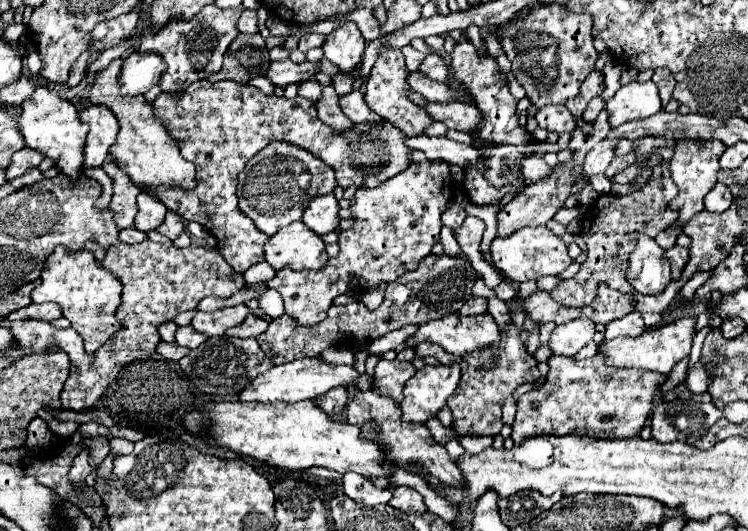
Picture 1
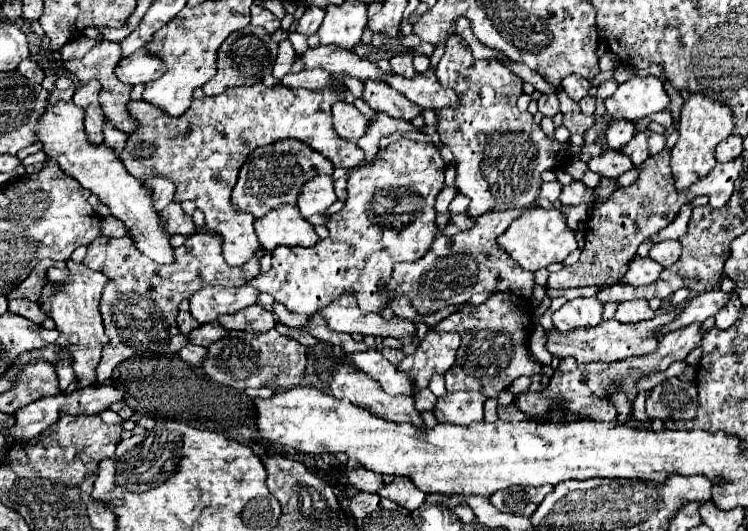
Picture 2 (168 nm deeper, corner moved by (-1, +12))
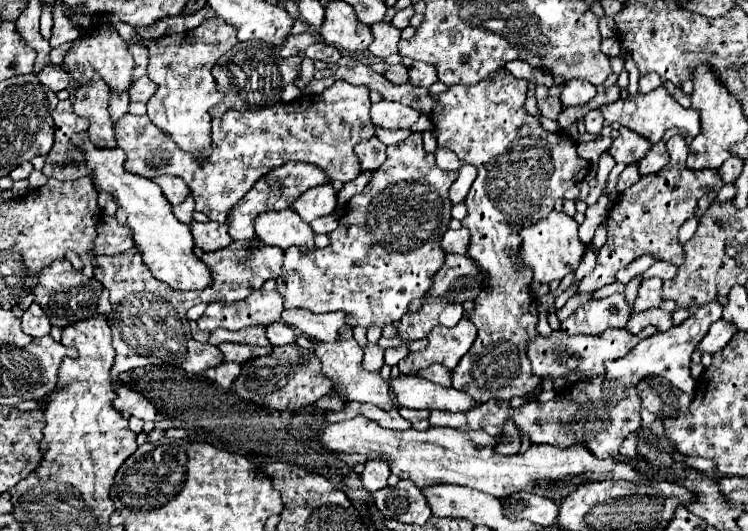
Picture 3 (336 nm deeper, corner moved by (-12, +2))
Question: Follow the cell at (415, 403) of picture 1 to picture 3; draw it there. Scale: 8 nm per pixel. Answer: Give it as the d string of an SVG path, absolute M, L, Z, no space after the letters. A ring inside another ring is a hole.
M462 318L454 328L436 326L428 334L428 340L430 344L426 350L410 352L404 360L398 362L400 372L416 374L432 364L442 364L454 372L460 358L472 348L476 340L476 326L468 318Z

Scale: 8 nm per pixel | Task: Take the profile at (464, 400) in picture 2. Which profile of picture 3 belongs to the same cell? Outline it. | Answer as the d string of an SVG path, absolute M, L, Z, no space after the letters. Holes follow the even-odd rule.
M708 302L696 312L684 320L678 326L672 326L666 332L658 332L650 338L644 338L628 358L620 358L616 362L608 362L606 374L598 376L588 382L588 386L582 390L580 386L574 386L570 390L560 392L552 402L540 404L540 402L528 402L520 408L510 408L508 402L500 400L488 400L484 404L474 406L474 422L470 422L470 410L466 412L448 412L448 410L434 410L430 414L432 426L448 424L450 428L458 430L486 430L492 436L502 438L502 424L512 418L518 428L528 432L530 442L534 444L552 444L558 448L582 444L588 446L598 458L616 458L620 452L620 444L628 434L640 428L640 406L642 398L638 396L638 384L644 378L650 376L664 376L674 386L684 390L692 396L696 390L696 380L690 376L690 354L696 348L696 342L704 338L710 324L720 320L722 304L720 302Z

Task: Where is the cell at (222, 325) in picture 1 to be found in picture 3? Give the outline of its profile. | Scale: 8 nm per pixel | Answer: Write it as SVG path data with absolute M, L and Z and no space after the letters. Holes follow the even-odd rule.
M256 290L238 302L212 302L198 320L198 326L206 332L212 332L216 328L242 330L256 324L272 324L280 320L284 310L282 302L284 300L276 290Z

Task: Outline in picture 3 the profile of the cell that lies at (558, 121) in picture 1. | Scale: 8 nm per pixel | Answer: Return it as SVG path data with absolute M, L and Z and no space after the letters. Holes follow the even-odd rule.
M544 98L544 100L538 100L538 108L542 112L544 118L550 118L550 120L558 120L560 112L562 112L562 104L560 104L560 98Z

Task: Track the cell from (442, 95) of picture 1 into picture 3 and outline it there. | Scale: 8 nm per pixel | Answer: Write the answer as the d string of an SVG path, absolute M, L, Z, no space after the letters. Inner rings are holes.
M404 64L390 66L384 76L390 78L394 84L406 84L408 82L408 66L404 66Z

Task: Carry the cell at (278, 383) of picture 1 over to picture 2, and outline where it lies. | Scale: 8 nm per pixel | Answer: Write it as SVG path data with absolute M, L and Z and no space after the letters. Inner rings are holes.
M367 350L347 356L349 362L353 362L361 372L375 378L387 394L413 396L413 384L409 384L409 376L405 376L405 372L399 372L389 360L385 360L379 350Z

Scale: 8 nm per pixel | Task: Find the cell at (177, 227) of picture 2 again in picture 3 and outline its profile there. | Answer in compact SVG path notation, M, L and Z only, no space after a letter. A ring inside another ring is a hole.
M194 220L190 224L190 230L192 230L192 236L194 236L194 244L200 246L204 252L220 250L220 248L224 248L232 242L226 224L218 224L218 222L202 224L202 222Z

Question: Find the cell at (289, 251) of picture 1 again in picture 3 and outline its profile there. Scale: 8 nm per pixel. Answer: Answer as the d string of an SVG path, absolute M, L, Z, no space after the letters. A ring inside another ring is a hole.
M292 208L280 212L264 212L256 218L256 236L268 244L288 250L296 246L302 252L314 252L314 232Z

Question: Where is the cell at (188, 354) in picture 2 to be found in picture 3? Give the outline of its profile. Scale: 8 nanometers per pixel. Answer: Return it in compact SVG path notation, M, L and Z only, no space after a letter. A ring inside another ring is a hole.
M220 362L214 368L208 368L202 372L202 376L206 376L208 380L214 380L216 384L220 384L222 388L230 388L230 384L234 382L234 378L240 374L240 364L236 362Z

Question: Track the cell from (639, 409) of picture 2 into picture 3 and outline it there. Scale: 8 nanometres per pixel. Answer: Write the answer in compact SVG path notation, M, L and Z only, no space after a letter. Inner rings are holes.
M634 432L634 434L630 434L630 436L628 436L628 438L622 442L620 454L622 454L622 456L626 456L626 458L634 458L634 456L636 456L638 438L640 438L640 432Z

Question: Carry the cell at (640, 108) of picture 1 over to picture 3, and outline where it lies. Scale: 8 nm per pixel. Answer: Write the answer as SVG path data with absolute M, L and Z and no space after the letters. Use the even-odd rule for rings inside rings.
M660 86L660 88L656 88L656 90L648 92L648 94L640 94L640 92L638 92L638 94L634 94L634 96L628 96L626 100L620 98L620 100L616 100L616 102L612 102L612 104L600 106L600 110L602 110L602 116L604 116L606 122L620 122L622 126L626 126L626 128L642 134L644 138L648 138L652 144L658 142L668 128L686 130L692 138L697 136L701 130L701 124L700 120L698 120L696 110L692 110L692 108L688 108L688 110L682 108L682 106L668 94L668 90L666 90L664 86Z

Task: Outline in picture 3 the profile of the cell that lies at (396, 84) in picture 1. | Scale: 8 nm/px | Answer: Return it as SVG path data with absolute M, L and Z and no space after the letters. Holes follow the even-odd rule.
M380 100L372 104L370 116L372 116L372 124L388 128L388 130L410 128L420 118L420 114L416 114L416 110L412 110L410 106L404 106L392 100Z

